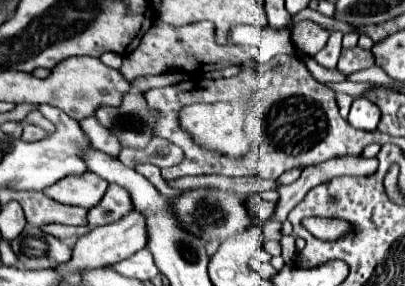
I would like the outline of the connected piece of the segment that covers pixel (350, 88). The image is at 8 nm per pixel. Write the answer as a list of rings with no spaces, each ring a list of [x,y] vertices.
[[[338,82],[338,84],[324,84],[328,86],[330,90],[336,90],[336,92],[346,92],[346,94],[352,94],[352,96],[360,96],[370,84],[354,84],[354,82]]]

